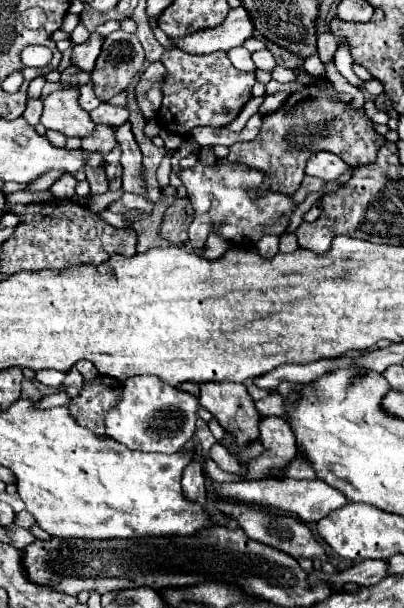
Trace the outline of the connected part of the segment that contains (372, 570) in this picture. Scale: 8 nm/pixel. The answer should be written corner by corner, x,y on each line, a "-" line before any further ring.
364,560
364,562
360,562
360,564
354,564
352,568
336,574
336,576
328,576
328,574
322,574
322,572
312,572
312,574
310,574
310,582
336,584
336,588
340,590
342,584
346,584
346,582
356,582
356,584
360,584
360,586
374,586
374,584
380,582
386,574
388,574
388,562

